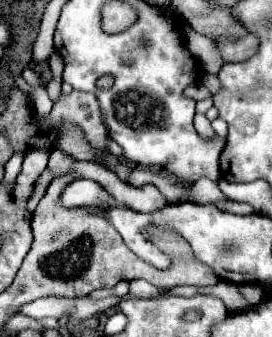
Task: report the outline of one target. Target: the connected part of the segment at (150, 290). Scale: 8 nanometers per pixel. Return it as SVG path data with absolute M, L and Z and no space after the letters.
M144 279L130 281L130 295L134 295L136 299L155 298L168 290L169 289L158 289L158 287L150 285L150 283L148 283L148 281L144 281Z

